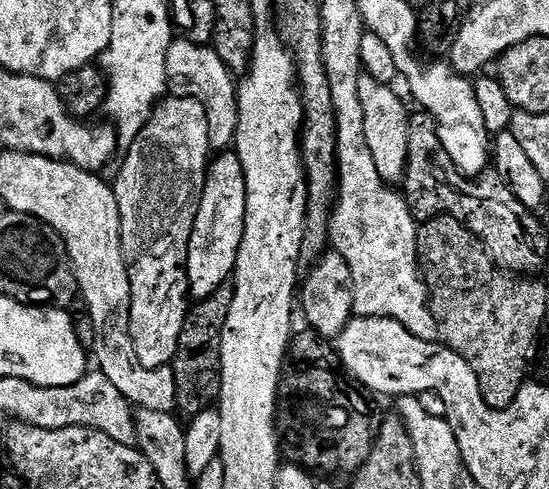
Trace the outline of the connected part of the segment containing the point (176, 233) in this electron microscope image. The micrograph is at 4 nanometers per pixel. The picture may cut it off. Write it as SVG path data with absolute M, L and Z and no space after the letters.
M165 97L125 154L128 155L120 166L114 189L120 213L122 252L132 293L128 333L138 360L145 368L156 370L169 365L175 358L184 321L190 313L188 245L194 232L194 220L198 216L198 204L202 204L202 192L210 165L206 108L202 108L202 104L193 98Z

